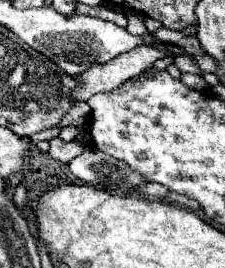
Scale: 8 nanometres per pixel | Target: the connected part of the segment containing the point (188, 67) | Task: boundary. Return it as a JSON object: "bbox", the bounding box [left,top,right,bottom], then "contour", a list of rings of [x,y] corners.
{"bbox":[175,57,199,73],"contour":[[[175,57],[175,65],[181,73],[199,73],[199,66],[189,57]]]}

